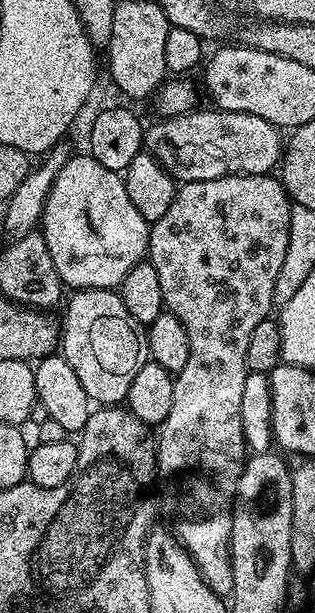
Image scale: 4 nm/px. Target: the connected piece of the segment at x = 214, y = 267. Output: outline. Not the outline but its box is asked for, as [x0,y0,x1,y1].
[147,174,291,597]

